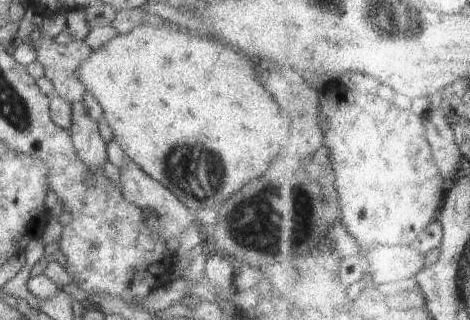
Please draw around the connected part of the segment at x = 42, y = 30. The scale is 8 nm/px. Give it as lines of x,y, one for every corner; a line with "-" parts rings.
43,16
38,21
37,36
38,40
30,40
34,49
37,51
37,61
44,68
44,76
51,80
55,89
56,96
63,98
68,103
82,102
85,87
79,80
79,66
91,56
92,49
85,42
73,41
66,45
60,45
53,41
66,27
66,18
55,18
54,16

